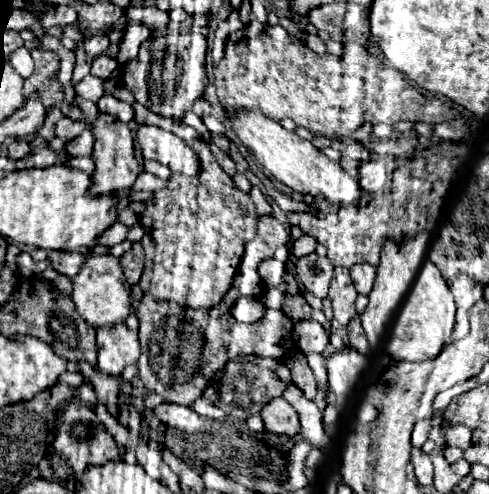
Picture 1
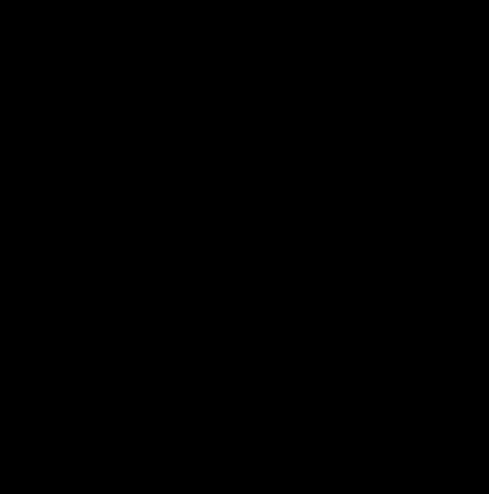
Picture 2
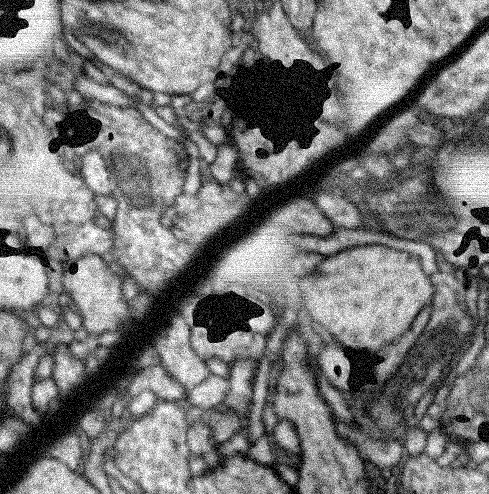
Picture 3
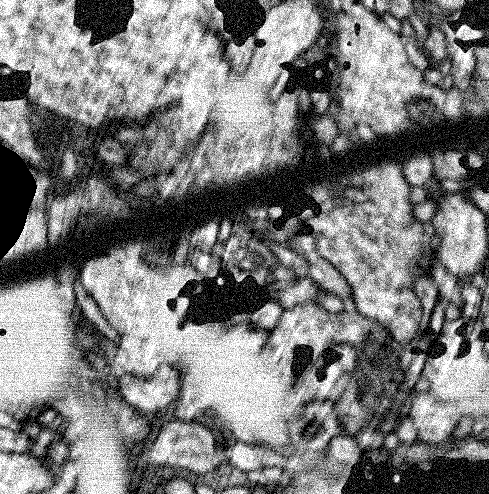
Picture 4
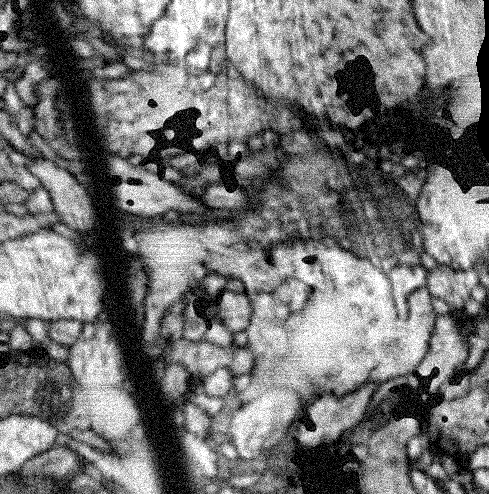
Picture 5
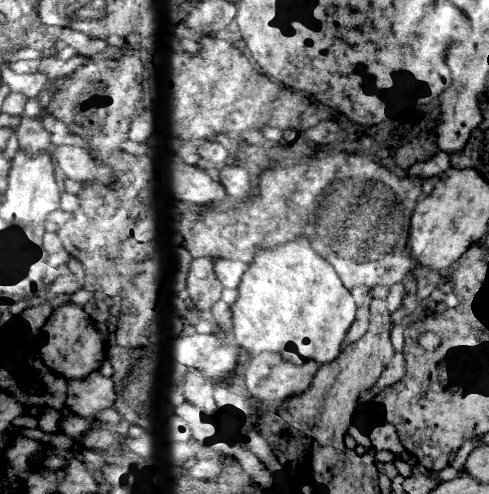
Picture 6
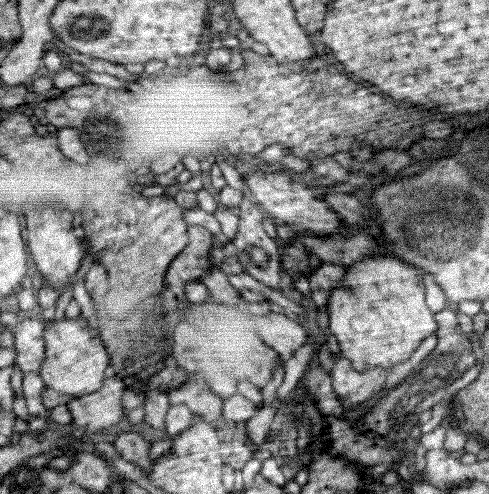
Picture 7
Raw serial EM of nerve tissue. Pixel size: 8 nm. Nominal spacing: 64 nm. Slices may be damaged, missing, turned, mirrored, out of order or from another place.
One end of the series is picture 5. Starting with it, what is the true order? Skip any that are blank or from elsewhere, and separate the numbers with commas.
5, 1, 6, 4, 7, 3

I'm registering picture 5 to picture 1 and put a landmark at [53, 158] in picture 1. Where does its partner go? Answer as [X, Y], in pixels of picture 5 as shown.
[16, 224]

